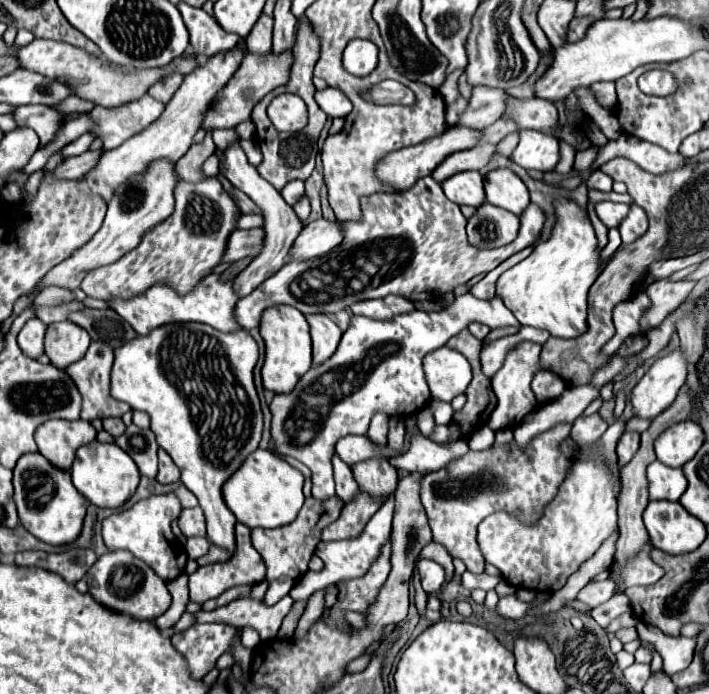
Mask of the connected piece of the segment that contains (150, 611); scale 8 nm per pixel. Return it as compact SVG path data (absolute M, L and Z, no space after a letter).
M112 551L98 557L98 561L92 565L90 573L86 573L84 579L88 583L88 593L98 603L118 613L126 613L134 619L154 621L170 607L170 601L172 601L166 589L166 583L144 561L132 557L128 551Z

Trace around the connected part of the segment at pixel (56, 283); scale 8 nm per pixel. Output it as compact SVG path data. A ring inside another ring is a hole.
M154 161L150 171L138 173L138 177L130 177L130 181L124 181L114 191L114 197L108 203L108 213L102 223L102 227L96 231L96 235L82 245L78 251L74 251L66 261L52 267L44 277L42 283L36 285L36 289L44 287L62 287L68 291L74 291L80 287L84 275L92 269L110 265L112 261L118 261L122 255L126 255L130 249L138 247L142 237L154 229L154 225L166 221L166 217L174 211L174 187L178 185L180 177L176 173L174 161Z

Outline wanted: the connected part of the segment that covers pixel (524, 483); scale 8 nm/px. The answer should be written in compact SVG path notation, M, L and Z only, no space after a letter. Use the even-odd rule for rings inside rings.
M558 423L552 429L536 435L524 449L514 441L480 451L478 477L470 471L468 479L452 479L446 469L426 473L422 479L422 505L430 519L434 541L446 547L452 559L460 559L466 571L482 573L484 559L476 543L478 525L492 513L506 511L524 525L536 523L544 507L554 499L560 483L570 471L572 459L560 451L560 443L570 435L572 423Z

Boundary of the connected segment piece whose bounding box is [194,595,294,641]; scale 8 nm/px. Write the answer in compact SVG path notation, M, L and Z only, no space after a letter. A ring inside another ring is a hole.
M282 597L276 605L264 605L256 599L238 599L216 611L198 611L194 617L198 623L226 623L238 629L252 627L260 633L262 641L272 641L280 629L282 619L292 609L292 597Z

